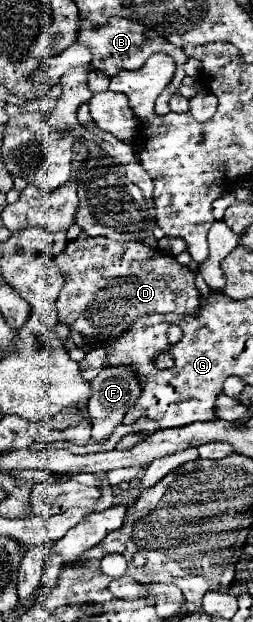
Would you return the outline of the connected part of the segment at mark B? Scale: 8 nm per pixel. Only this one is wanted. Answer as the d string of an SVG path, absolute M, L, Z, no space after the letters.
M124 19L110 21L106 26L98 30L82 29L79 33L78 40L82 44L89 44L89 49L92 53L91 66L95 70L101 70L101 72L109 74L109 76L115 76L115 72L119 72L119 70L135 70L135 68L140 68L147 58L154 53L163 52L163 54L171 56L175 60L175 76L171 78L171 82L167 84L167 88L159 94L157 104L155 104L155 112L157 114L167 114L169 112L169 98L181 86L181 78L185 76L183 64L185 64L187 56L183 54L181 48L173 46L165 38L157 35L155 30L145 28L142 24L134 23L132 20Z

